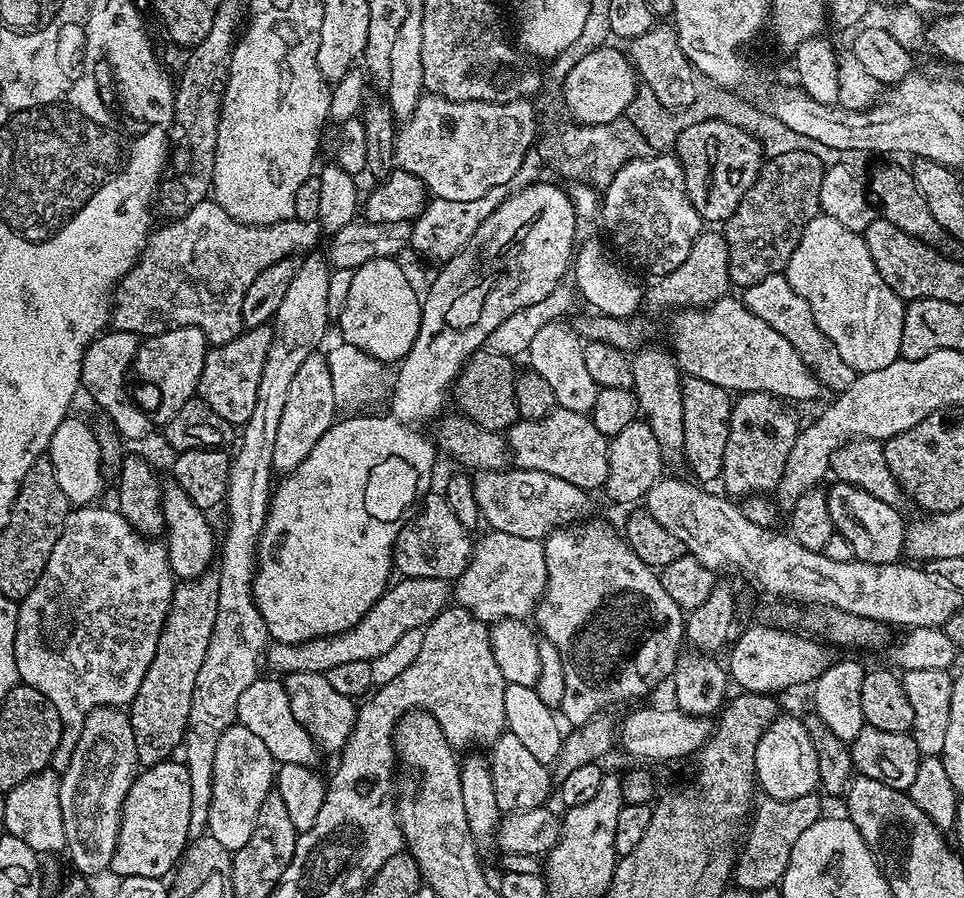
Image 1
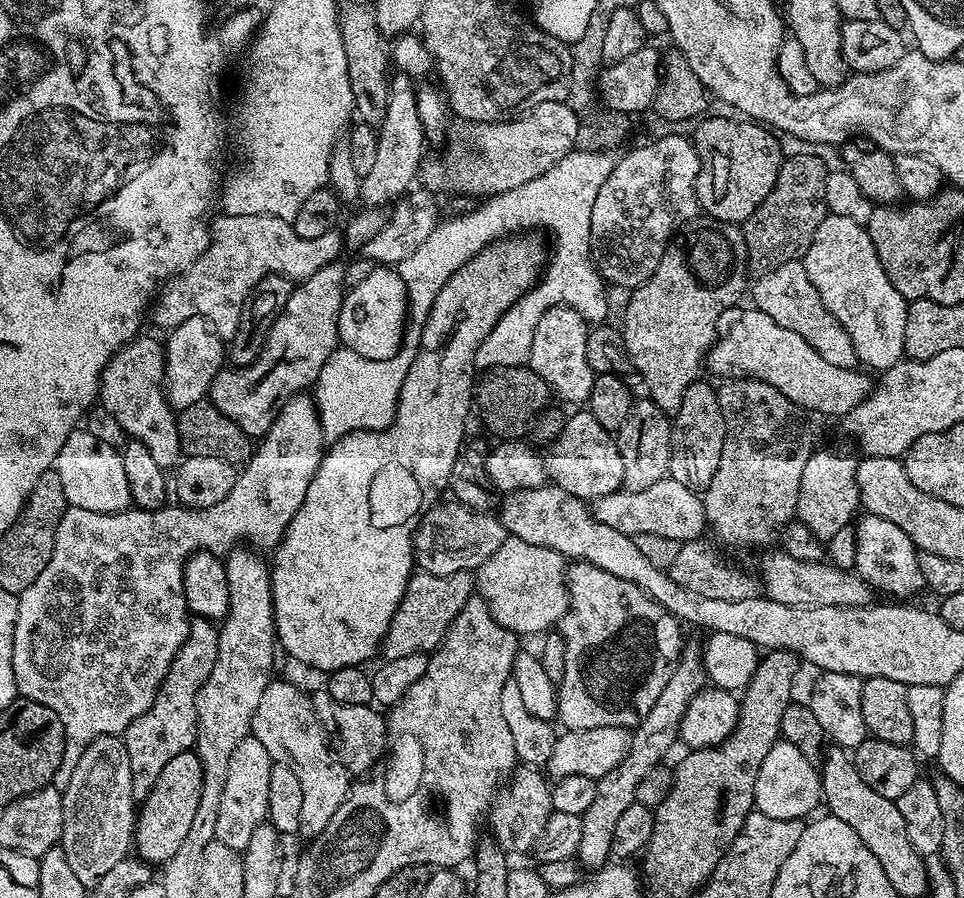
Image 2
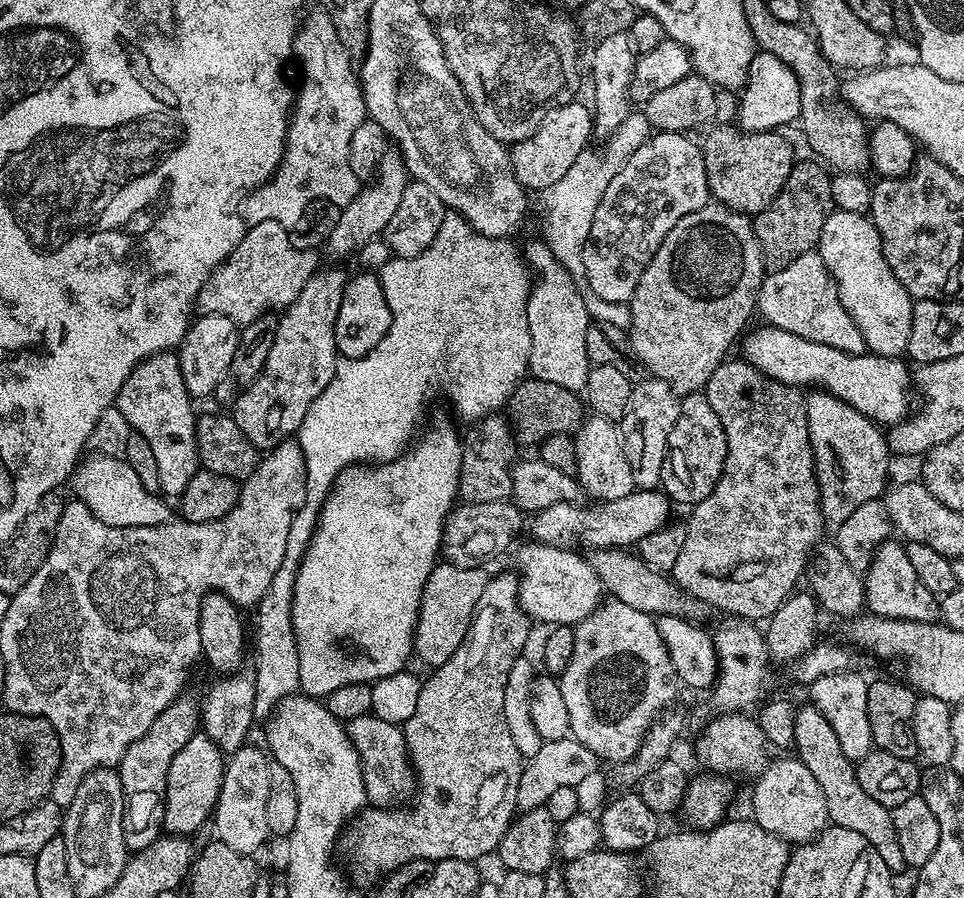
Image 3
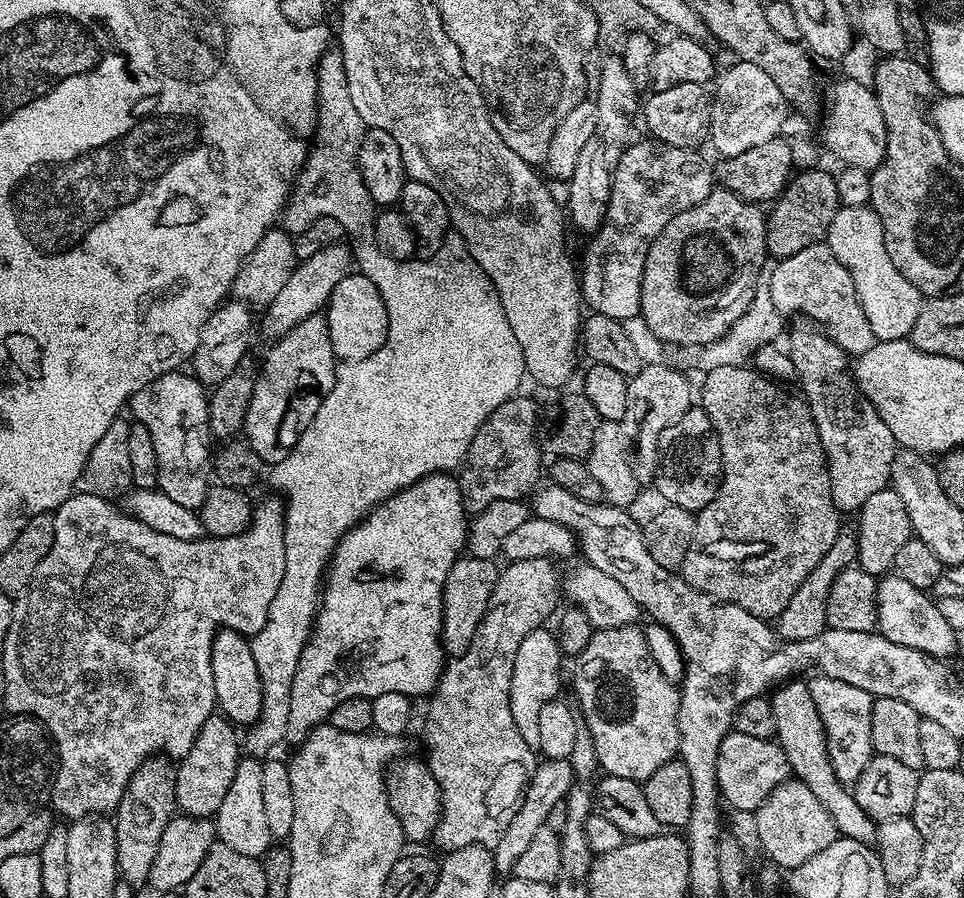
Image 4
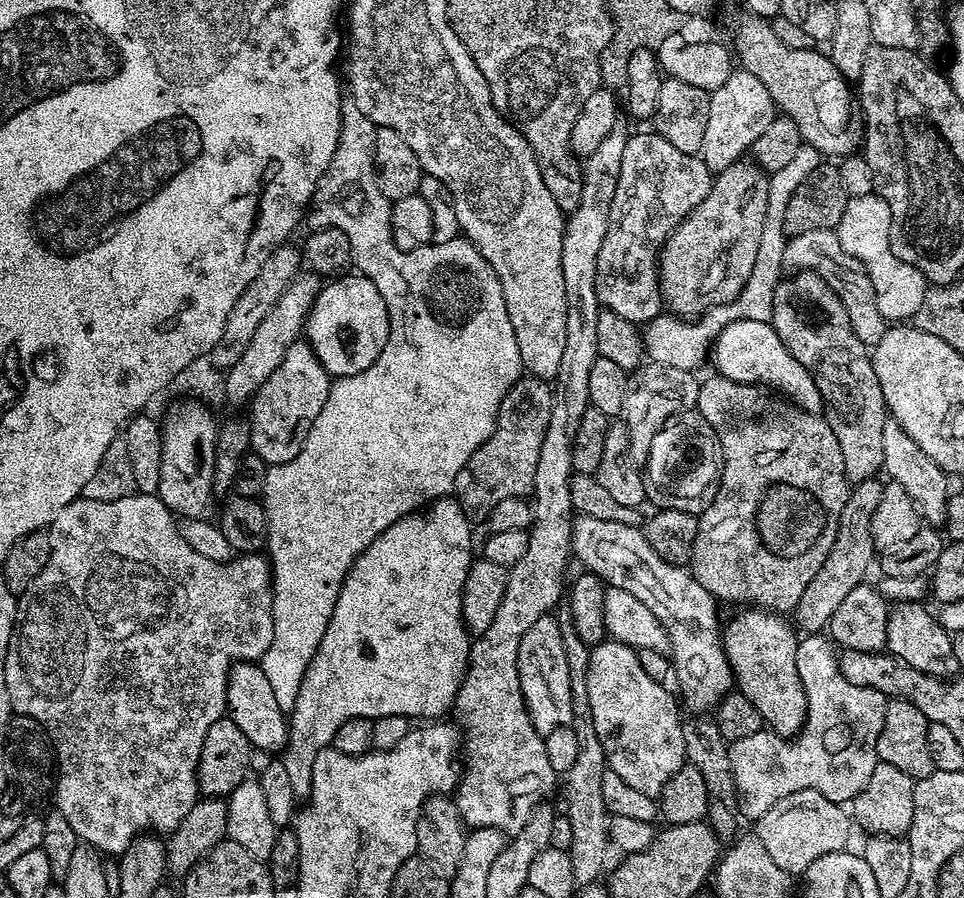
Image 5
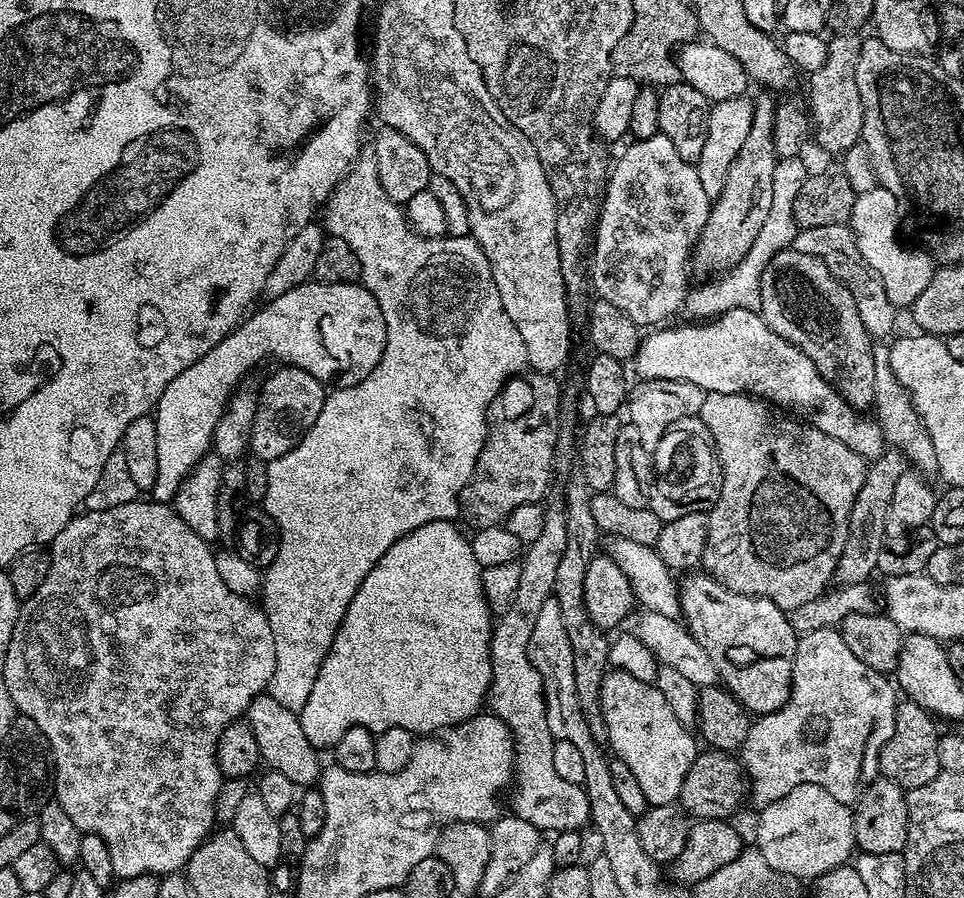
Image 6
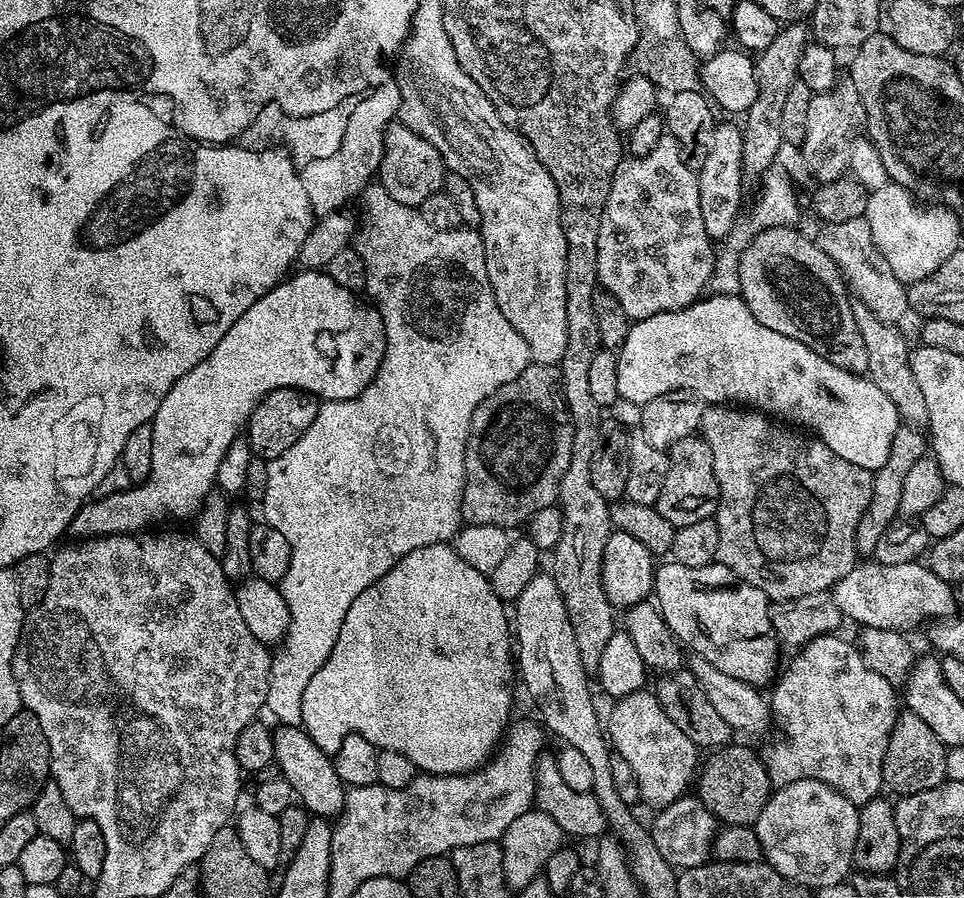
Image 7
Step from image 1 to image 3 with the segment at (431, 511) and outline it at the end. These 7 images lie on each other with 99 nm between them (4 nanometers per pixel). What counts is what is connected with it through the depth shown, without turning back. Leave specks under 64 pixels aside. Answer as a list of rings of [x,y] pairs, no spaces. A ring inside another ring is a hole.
[[[508,500],[482,502],[481,504],[457,503],[444,523],[444,537],[440,543],[445,561],[458,567],[488,566],[495,556],[500,556],[522,532],[522,513]]]

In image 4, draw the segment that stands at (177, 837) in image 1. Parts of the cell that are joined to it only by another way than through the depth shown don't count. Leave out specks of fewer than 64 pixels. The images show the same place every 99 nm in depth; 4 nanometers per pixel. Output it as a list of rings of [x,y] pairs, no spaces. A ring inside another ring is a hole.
[[[214,714],[202,722],[202,730],[198,730],[198,738],[194,738],[194,746],[185,756],[179,757],[176,769],[176,806],[185,816],[215,817],[218,806],[222,806],[230,782],[234,782],[234,770],[238,770],[238,762],[242,758],[242,740],[238,735],[237,725],[222,714]]]

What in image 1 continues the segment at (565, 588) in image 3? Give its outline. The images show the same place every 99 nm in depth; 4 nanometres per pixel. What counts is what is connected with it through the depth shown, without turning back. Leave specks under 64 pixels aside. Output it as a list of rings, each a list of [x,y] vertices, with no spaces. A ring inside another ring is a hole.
[[[489,531],[487,535],[475,541],[466,570],[455,581],[455,603],[485,622],[531,617],[548,581],[543,543],[501,532]]]

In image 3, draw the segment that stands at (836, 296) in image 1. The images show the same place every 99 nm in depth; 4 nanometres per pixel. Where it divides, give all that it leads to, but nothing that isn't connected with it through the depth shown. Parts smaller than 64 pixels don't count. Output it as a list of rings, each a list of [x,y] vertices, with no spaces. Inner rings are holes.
[[[832,211],[826,218],[826,226],[822,226],[818,251],[838,286],[842,306],[846,306],[850,318],[858,322],[858,330],[862,330],[865,349],[873,356],[903,357],[910,342],[914,301],[902,282],[894,278],[871,219],[865,214]]]

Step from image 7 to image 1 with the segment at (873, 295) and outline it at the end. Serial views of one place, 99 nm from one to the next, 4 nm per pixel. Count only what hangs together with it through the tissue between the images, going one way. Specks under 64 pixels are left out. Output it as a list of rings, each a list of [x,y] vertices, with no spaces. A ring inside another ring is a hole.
[[[787,275],[771,276],[762,278],[762,282],[754,282],[754,286],[743,289],[742,299],[750,311],[762,318],[762,322],[774,326],[774,330],[778,330],[778,334],[782,334],[782,338],[786,338],[786,342],[790,342],[794,350],[798,350],[802,362],[806,362],[806,366],[827,391],[829,388],[832,394],[839,394],[856,381],[858,373],[846,366],[846,361],[842,354],[838,354],[834,342],[830,342],[830,338],[826,338],[822,330],[818,330],[818,322],[814,322],[814,314],[810,314],[806,298],[802,298],[802,294],[798,294],[794,286],[790,286]]]

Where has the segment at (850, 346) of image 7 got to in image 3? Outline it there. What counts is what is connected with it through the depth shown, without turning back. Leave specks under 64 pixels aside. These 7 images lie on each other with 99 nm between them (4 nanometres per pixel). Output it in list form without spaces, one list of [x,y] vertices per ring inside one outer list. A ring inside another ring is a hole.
[[[823,390],[807,393],[808,433],[820,491],[820,513],[829,525],[846,522],[862,502],[880,500],[888,480],[888,441],[881,425]]]

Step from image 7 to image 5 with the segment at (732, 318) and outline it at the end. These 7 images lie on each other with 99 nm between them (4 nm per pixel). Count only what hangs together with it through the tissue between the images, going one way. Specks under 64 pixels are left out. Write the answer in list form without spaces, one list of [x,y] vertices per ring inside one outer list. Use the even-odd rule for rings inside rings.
[[[739,320],[726,326],[726,330],[718,334],[715,344],[712,345],[710,356],[713,361],[716,359],[715,371],[719,375],[734,382],[775,390],[802,410],[823,413],[822,394],[818,394],[818,386],[814,386],[810,370],[806,370],[806,366],[802,366],[802,362],[798,362],[798,358],[794,358],[790,350],[786,350],[782,338],[778,338],[771,323]]]

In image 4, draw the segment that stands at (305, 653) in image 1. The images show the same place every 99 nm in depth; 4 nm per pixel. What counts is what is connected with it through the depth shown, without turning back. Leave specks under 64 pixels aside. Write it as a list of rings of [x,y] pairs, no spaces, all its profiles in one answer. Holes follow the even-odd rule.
[[[471,554],[461,556],[447,572],[443,586],[443,630],[441,644],[449,657],[461,656],[469,648],[477,626],[484,620],[489,600],[499,576],[499,565],[493,559],[482,559]]]

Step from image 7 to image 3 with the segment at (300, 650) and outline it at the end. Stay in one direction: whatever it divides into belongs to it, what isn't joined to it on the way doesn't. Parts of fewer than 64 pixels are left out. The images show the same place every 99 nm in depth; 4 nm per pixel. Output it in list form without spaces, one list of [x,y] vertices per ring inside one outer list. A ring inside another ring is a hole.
[[[323,10],[315,11],[309,11],[301,19],[296,34],[294,56],[297,61],[300,59],[304,81],[300,88],[298,84],[294,96],[284,157],[275,174],[242,201],[242,215],[249,225],[269,220],[289,230],[295,229],[308,203],[328,199],[343,206],[362,187],[354,170],[350,170],[350,137],[366,118],[364,95],[360,92],[353,57],[342,46],[334,22],[330,22]],[[449,211],[442,218],[442,226],[438,230],[436,241],[421,256],[410,258],[409,260],[393,259],[378,269],[378,275],[380,277],[380,285],[382,286],[382,294],[386,294],[386,306],[390,306],[390,314],[392,315],[390,330],[384,335],[382,342],[378,342],[378,346],[374,346],[374,350],[370,350],[358,360],[348,360],[345,363],[345,368],[343,365],[339,369],[338,379],[330,386],[326,386],[326,390],[322,390],[322,394],[318,394],[318,398],[314,398],[310,410],[306,410],[304,425],[301,426],[298,433],[298,443],[306,462],[306,500],[298,510],[298,514],[294,514],[294,522],[290,526],[290,534],[286,537],[286,554],[282,558],[282,566],[278,566],[278,574],[274,574],[274,582],[270,582],[270,586],[266,586],[266,594],[262,594],[262,598],[256,603],[254,609],[254,615],[256,615],[256,668],[254,667],[256,697],[254,698],[254,717],[257,721],[267,721],[271,717],[276,705],[281,704],[287,696],[293,695],[300,686],[300,679],[298,678],[298,650],[296,649],[296,639],[293,636],[292,630],[294,582],[296,581],[296,571],[300,568],[304,552],[312,541],[312,535],[316,529],[316,519],[320,516],[320,505],[323,504],[328,493],[331,492],[332,485],[335,484],[338,477],[347,469],[359,465],[361,462],[383,462],[396,459],[401,452],[405,451],[413,443],[414,437],[417,435],[416,427],[419,426],[420,419],[424,416],[424,407],[427,406],[428,399],[431,396],[436,396],[441,392],[452,403],[453,410],[462,419],[468,420],[467,422],[475,422],[481,416],[487,416],[503,409],[507,405],[509,396],[512,395],[512,391],[517,388],[521,380],[529,375],[526,302],[528,301],[530,291],[530,272],[526,267],[526,261],[521,249],[515,243],[512,243],[511,246],[506,246],[506,250],[498,250],[498,266],[488,266],[486,260],[480,260],[480,244],[472,244],[472,231],[467,224],[463,223],[463,217],[459,212]]]

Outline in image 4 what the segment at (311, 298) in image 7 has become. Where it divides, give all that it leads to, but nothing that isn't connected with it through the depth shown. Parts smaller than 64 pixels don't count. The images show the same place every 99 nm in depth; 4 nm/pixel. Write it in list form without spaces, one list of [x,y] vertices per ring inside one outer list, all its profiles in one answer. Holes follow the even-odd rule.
[[[349,274],[334,286],[334,294],[330,294],[326,305],[326,315],[332,349],[340,362],[370,358],[370,354],[380,349],[388,333],[388,315],[382,294],[378,294],[378,286],[374,286],[370,278],[359,274]]]

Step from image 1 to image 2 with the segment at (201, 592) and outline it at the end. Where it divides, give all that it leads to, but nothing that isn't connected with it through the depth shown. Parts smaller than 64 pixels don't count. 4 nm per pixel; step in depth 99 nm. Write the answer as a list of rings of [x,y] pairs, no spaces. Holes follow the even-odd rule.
[[[193,619],[188,625],[186,642],[178,650],[174,662],[170,662],[170,670],[146,714],[134,718],[130,726],[122,734],[126,754],[130,754],[130,770],[132,771],[132,796],[142,802],[154,790],[154,782],[158,782],[158,774],[166,767],[170,758],[195,749],[198,734],[198,694],[210,678],[210,670],[214,670],[214,661],[218,658],[217,625],[210,620]]]

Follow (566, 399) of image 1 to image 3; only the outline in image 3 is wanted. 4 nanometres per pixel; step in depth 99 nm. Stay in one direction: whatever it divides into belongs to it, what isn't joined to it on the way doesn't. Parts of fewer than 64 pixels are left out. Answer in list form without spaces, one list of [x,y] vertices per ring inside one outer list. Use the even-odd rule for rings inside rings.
[[[543,239],[530,241],[528,249],[525,247],[522,255],[527,267],[531,269],[535,276],[526,302],[528,371],[535,379],[542,382],[554,382],[554,386],[566,386],[566,390],[577,394],[583,393],[590,367],[590,361],[586,354],[586,330],[590,323],[590,317],[585,293],[583,291],[580,293],[576,289],[577,281],[566,271],[563,263],[558,259],[557,253],[553,252]]]

